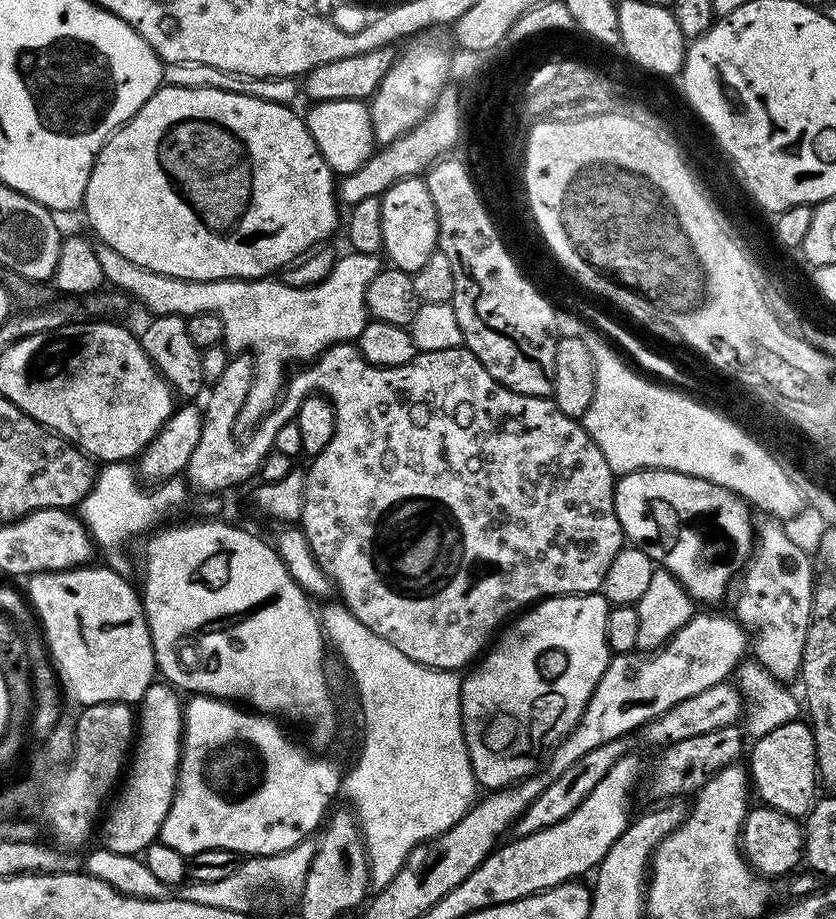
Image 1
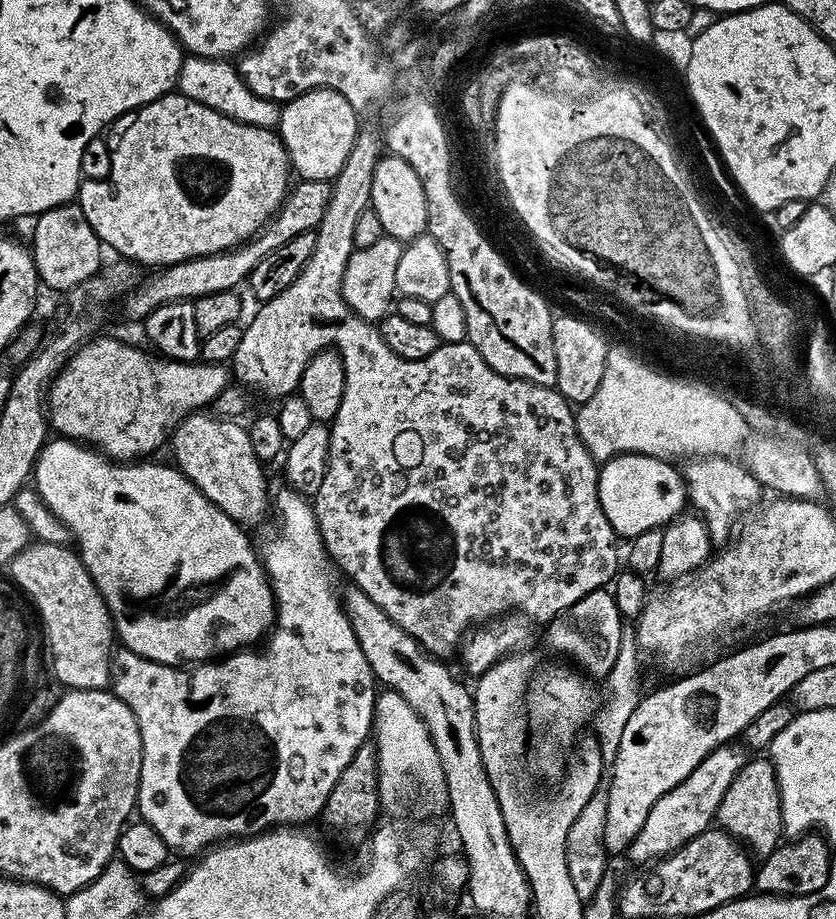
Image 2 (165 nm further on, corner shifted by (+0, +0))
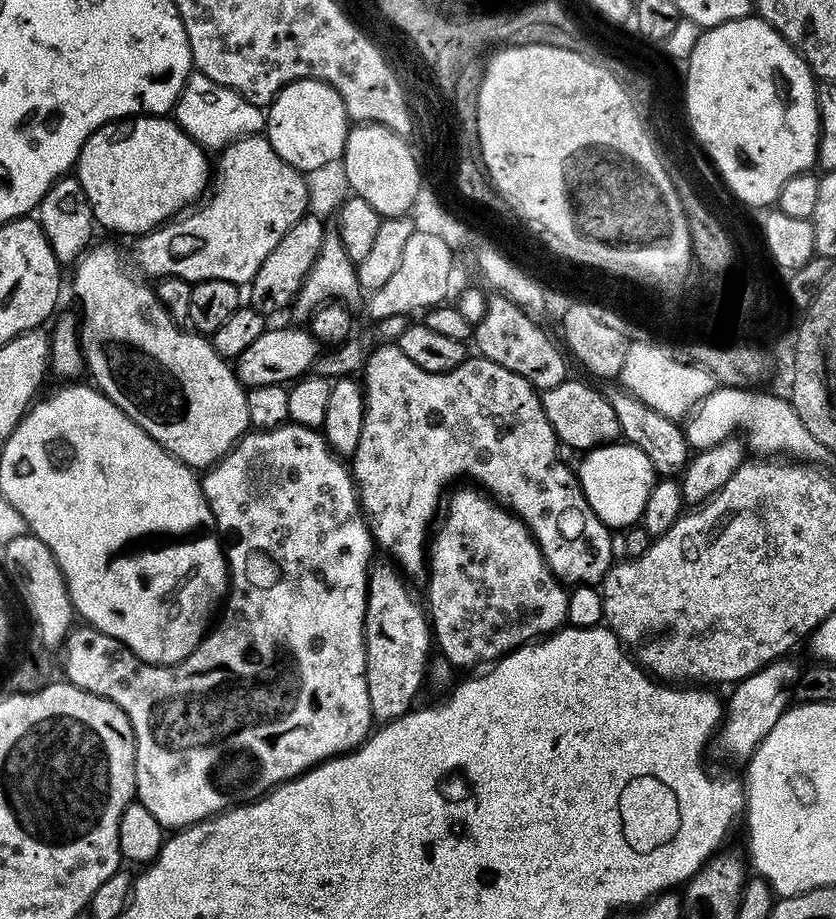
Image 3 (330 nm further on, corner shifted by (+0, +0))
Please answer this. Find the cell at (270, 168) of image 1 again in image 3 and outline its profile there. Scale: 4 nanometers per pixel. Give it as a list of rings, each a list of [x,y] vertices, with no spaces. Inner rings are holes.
[[[142,115],[129,124],[132,125],[117,140],[111,127],[99,128],[82,146],[80,157],[74,165],[74,175],[82,182],[86,198],[90,198],[93,221],[99,227],[101,224],[112,232],[125,232],[129,238],[135,238],[168,223],[173,216],[195,205],[205,195],[210,184],[210,160],[208,164],[209,153],[201,144],[195,144],[175,119]]]

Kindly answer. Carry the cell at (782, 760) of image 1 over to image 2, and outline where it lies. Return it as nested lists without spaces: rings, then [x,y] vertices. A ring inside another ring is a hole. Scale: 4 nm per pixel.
[[[749,759],[742,770],[738,770],[734,782],[730,782],[730,790],[726,790],[722,802],[718,802],[715,823],[728,835],[735,836],[747,845],[751,855],[756,858],[769,856],[782,843],[785,830],[780,809],[780,791],[776,766],[771,759]]]

